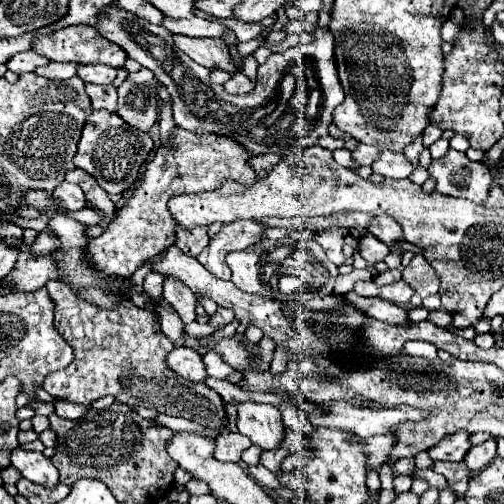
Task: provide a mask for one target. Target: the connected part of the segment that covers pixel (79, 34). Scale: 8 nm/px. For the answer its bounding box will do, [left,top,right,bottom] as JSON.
[35,25,127,67]

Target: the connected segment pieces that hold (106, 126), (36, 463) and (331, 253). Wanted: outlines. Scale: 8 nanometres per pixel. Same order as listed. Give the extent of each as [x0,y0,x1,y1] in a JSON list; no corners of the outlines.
[[75,111,153,195],[11,449,59,489],[319,227,349,265]]

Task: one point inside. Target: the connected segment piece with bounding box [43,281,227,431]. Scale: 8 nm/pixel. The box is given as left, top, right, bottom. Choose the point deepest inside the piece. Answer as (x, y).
(120, 352)

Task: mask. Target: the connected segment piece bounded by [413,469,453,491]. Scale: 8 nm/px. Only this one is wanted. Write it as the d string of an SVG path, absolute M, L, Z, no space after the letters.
M415 469L413 477L419 477L419 479L425 479L429 483L429 487L435 487L439 491L453 491L449 485L447 485L447 479L439 473L435 473L433 469Z

